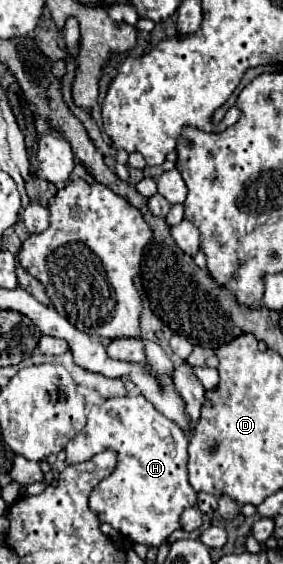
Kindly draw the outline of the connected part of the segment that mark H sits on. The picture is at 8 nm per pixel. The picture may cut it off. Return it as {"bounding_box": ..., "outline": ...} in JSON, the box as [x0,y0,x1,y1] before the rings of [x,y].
{"bounding_box":[65,393,197,547],"outline":[[[133,393],[125,397],[109,397],[101,405],[91,405],[87,415],[87,427],[81,435],[73,437],[65,447],[67,465],[89,461],[103,449],[117,453],[115,471],[103,479],[89,495],[89,507],[99,517],[99,521],[109,523],[119,533],[123,533],[133,543],[143,543],[147,547],[159,547],[175,529],[181,529],[179,517],[183,509],[195,507],[197,491],[191,489],[187,481],[187,445],[189,439],[175,421],[161,415],[143,395]]]}

